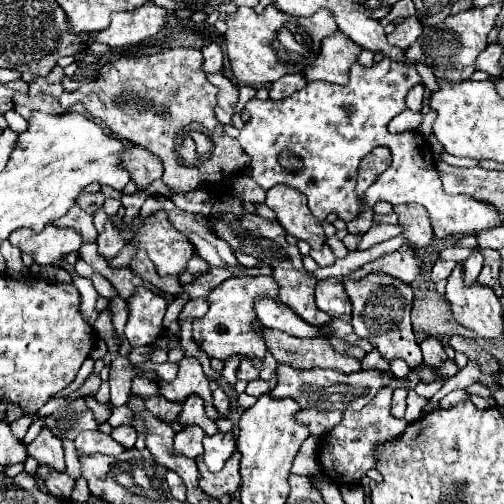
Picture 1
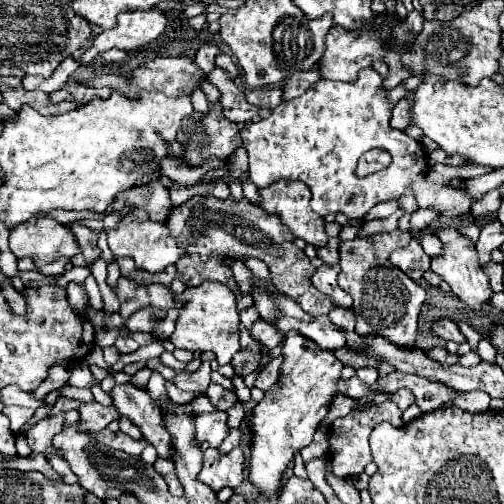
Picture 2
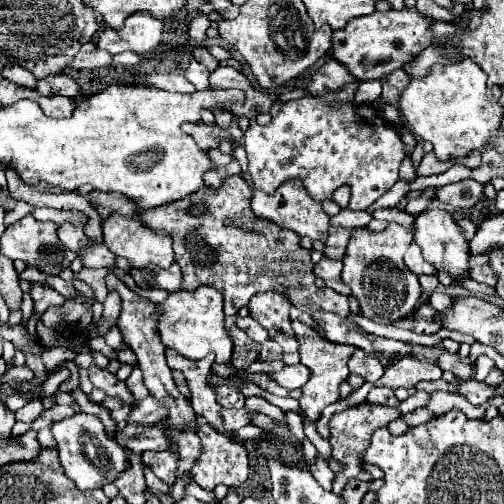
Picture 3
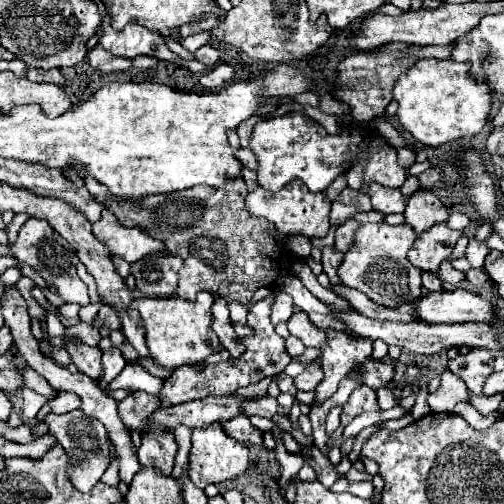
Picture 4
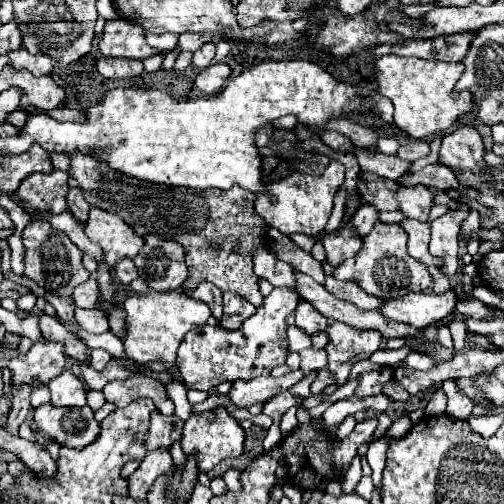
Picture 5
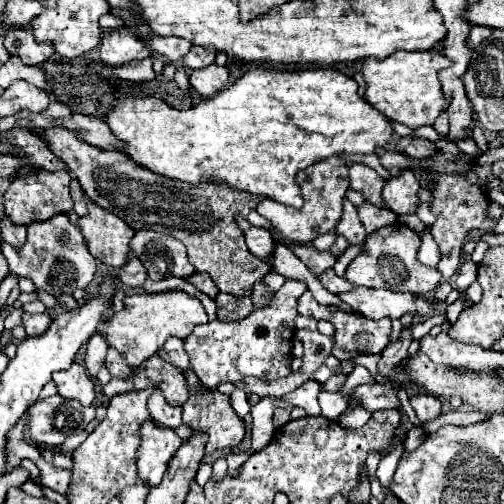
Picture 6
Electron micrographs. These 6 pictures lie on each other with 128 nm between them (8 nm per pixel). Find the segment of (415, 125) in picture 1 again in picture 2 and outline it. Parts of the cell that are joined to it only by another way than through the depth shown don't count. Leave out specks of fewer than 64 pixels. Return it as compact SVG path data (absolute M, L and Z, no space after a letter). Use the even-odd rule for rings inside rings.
M401 99L393 108L390 126L405 131L412 123L411 105L406 99Z

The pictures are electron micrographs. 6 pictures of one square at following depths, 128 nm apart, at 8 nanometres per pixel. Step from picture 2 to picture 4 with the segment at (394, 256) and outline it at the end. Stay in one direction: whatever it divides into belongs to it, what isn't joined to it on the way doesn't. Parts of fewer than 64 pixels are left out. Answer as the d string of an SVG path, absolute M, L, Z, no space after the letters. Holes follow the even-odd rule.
M436 224L436 228L428 230L428 238L418 238L408 252L410 262L422 270L428 272L438 272L438 266L442 260L446 260L452 250L456 240L462 236L458 230L450 230L446 224ZM444 228L444 232L440 230Z

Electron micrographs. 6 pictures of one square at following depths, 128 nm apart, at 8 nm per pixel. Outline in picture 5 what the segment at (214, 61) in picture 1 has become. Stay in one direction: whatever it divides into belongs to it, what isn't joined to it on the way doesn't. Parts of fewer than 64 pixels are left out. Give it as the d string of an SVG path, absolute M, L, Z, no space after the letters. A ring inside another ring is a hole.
M206 42L204 46L200 46L200 48L194 52L192 64L198 66L198 68L208 68L208 66L212 64L214 52L216 52L216 44L214 44L214 42Z

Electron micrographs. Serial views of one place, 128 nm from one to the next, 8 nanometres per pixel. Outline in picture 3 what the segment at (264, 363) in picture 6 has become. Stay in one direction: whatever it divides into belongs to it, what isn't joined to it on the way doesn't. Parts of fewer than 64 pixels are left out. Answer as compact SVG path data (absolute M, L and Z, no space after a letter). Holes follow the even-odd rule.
M268 338L264 344L262 344L262 350L260 350L260 356L258 360L260 362L270 362L270 360L282 360L284 352L280 348L280 344L276 344L276 340ZM154 396L144 398L136 408L132 410L128 422L138 422L138 424L160 424L164 420L164 404L156 400Z

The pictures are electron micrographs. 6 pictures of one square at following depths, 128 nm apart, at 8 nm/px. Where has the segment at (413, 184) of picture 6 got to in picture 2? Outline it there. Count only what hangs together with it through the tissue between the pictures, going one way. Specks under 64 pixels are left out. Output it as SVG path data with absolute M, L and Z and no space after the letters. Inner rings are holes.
M444 228L444 230L438 230L436 232L438 240L442 242L442 254L440 256L434 256L432 258L432 270L436 274L440 274L452 288L452 292L462 298L470 308L474 310L482 310L482 306L490 300L492 296L492 290L490 290L490 284L488 284L488 276L482 272L482 266L478 262L478 256L476 256L476 248L474 248L474 242L470 242L466 236L462 236L458 230L454 228Z

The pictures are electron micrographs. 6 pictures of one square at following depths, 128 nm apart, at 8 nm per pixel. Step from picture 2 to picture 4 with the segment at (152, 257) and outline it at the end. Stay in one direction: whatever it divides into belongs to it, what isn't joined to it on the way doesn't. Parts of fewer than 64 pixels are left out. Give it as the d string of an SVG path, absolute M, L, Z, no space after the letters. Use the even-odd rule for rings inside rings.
M102 210L102 218L92 224L92 234L110 248L112 256L120 256L130 264L146 254L164 250L160 240L152 240L140 228L122 226L110 210Z

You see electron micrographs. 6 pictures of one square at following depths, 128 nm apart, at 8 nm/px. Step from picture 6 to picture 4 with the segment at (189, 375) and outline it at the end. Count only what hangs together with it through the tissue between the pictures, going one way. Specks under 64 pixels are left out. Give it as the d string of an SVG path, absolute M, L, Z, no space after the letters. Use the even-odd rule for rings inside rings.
M210 424L206 428L196 428L192 434L192 448L188 458L188 476L198 488L206 488L210 482L222 482L236 478L248 466L248 446L226 434L222 424Z

